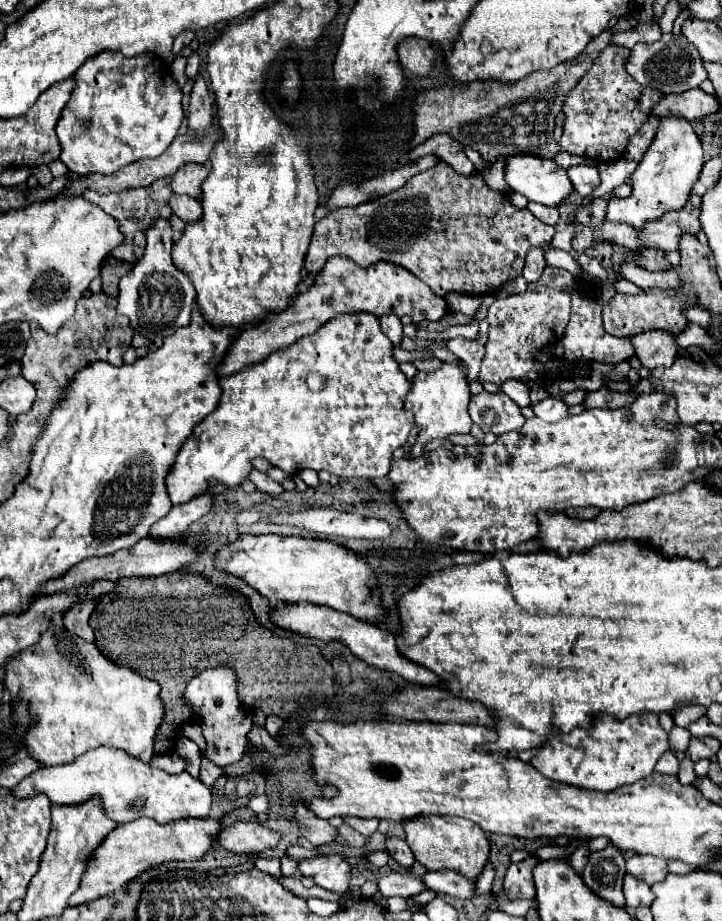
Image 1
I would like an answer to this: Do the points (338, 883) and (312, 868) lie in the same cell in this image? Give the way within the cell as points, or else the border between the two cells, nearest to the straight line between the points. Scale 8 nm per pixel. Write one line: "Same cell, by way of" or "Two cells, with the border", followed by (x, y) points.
Same cell, by way of (338, 880)

